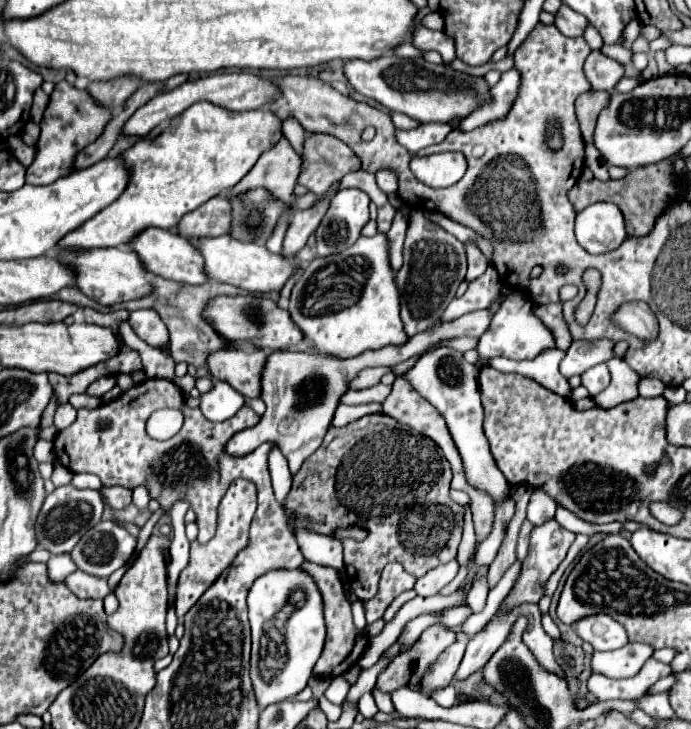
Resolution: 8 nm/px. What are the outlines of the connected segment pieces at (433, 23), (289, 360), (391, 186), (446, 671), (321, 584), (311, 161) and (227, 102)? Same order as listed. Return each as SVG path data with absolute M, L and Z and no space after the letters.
M439 12L429 13L424 17L421 24L432 30L443 30L444 28L444 18Z
M478 310L470 312L454 324L442 324L442 328L428 328L422 334L416 334L404 344L402 348L382 348L378 352L364 352L362 356L346 358L346 360L326 360L326 356L314 356L308 352L288 352L288 350L276 350L270 352L266 358L266 364L262 368L262 392L260 398L266 404L266 412L260 418L260 422L254 428L246 428L238 434L234 434L226 446L224 452L230 456L246 456L254 452L264 442L276 442L284 456L288 458L288 465L292 476L298 472L303 462L322 444L324 434L328 432L328 426L332 422L334 410L340 402L340 396L348 390L348 382L368 366L394 366L400 364L416 354L422 354L428 350L428 346L436 344L438 340L446 338L458 338L458 336L474 336L480 338L486 328L490 326L492 316L496 310Z
M382 168L382 170L378 170L376 182L378 182L378 186L380 186L386 194L398 190L398 174L396 174L392 168Z
M458 634L458 640L438 656L438 660L422 676L420 692L424 696L432 696L432 692L442 690L442 688L446 688L446 686L450 686L454 682L454 676L456 676L456 670L458 670L458 666L462 662L466 644L468 644L468 636Z
M304 562L300 566L302 572L306 572L316 588L320 590L322 594L322 602L324 602L324 620L326 620L326 628L328 628L328 634L326 634L326 644L324 644L324 650L322 650L322 656L318 658L316 666L314 666L314 674L318 676L328 676L328 678L334 678L334 676L340 676L344 672L348 672L362 656L364 648L366 648L366 634L362 630L358 630L354 624L352 624L352 610L350 610L350 602L346 596L346 591L343 587L338 572L334 568L328 568L328 566L318 566L318 564L312 564L312 562Z
M312 134L304 144L298 184L322 196L344 174L356 170L360 170L358 156L354 156L354 152L350 152L342 140L328 134Z
M212 74L206 78L198 78L194 82L186 82L170 92L162 92L148 100L144 106L140 106L122 126L122 136L146 136L154 126L160 122L170 122L178 114L182 114L186 108L190 108L196 102L210 102L214 106L222 106L228 110L254 110L264 108L270 100L278 98L278 88L270 78L254 76L254 74Z

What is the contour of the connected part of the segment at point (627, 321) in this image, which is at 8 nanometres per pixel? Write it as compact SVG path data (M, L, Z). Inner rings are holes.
M626 304L612 318L620 328L638 338L652 340L654 334L658 334L658 322L648 304Z

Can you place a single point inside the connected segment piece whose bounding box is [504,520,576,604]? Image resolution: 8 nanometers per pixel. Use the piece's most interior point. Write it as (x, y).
(549, 543)

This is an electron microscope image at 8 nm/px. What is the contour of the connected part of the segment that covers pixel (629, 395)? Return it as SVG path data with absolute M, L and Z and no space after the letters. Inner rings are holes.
M622 358L608 360L606 366L610 370L610 384L602 394L594 396L594 402L600 408L614 408L620 402L634 400L640 396L638 394L640 376Z

